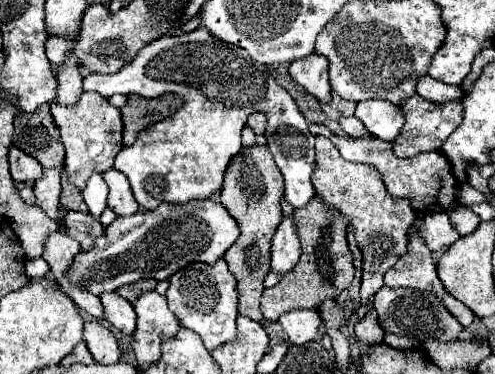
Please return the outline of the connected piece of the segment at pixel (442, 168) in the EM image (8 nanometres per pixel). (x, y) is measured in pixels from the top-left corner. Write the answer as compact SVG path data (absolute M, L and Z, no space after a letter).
M317 123L309 125L309 131L313 135L325 135L327 139L331 139L343 159L373 165L381 173L389 193L393 197L411 199L413 209L417 213L425 213L425 209L427 211L447 211L449 207L457 205L457 179L453 175L451 163L439 151L421 153L411 159L401 159L393 153L393 145L385 143L381 139L341 139L337 135L333 135L325 125L317 125Z

